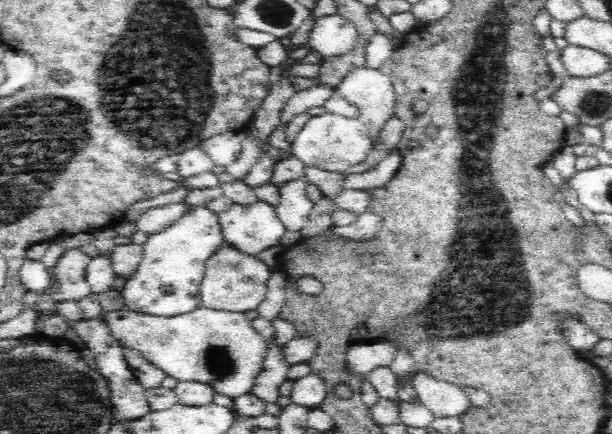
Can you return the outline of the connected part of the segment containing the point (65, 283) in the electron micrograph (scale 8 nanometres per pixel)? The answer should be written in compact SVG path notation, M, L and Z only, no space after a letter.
M69 248L55 263L54 274L60 282L57 293L49 295L51 301L69 301L81 299L91 292L87 279L87 267L94 257L90 257L80 248Z

